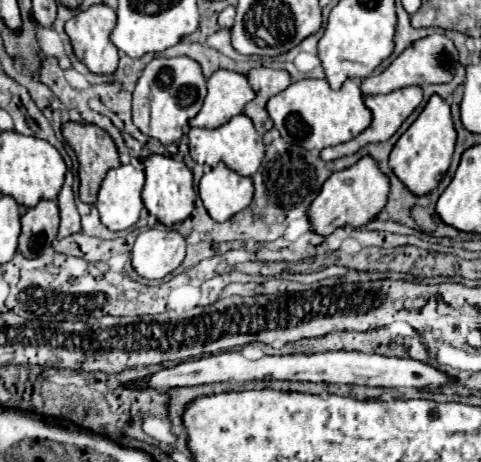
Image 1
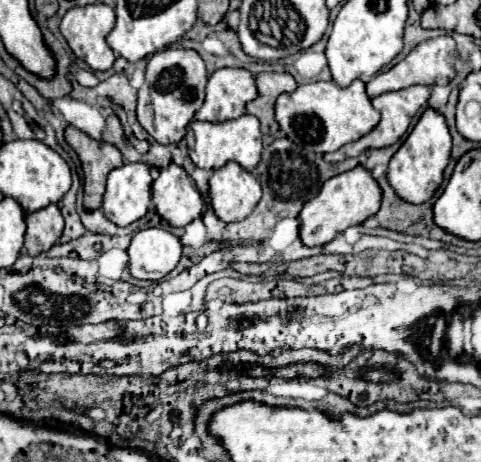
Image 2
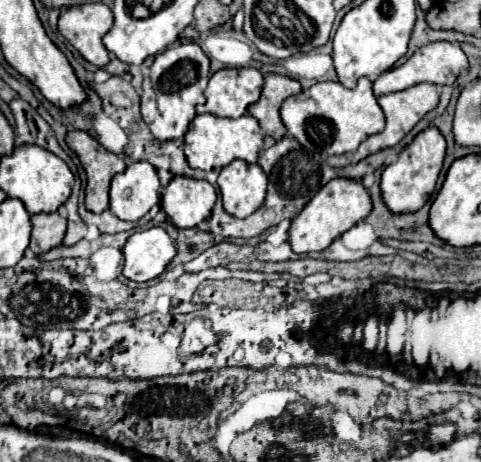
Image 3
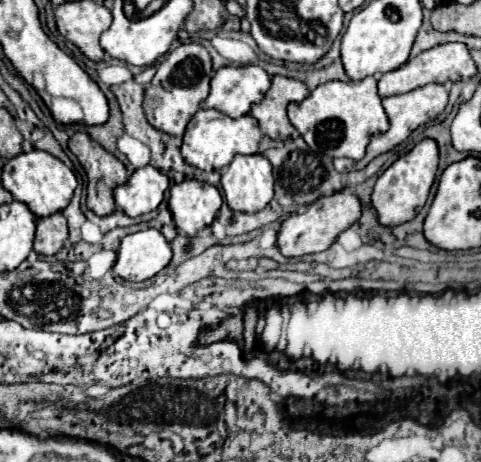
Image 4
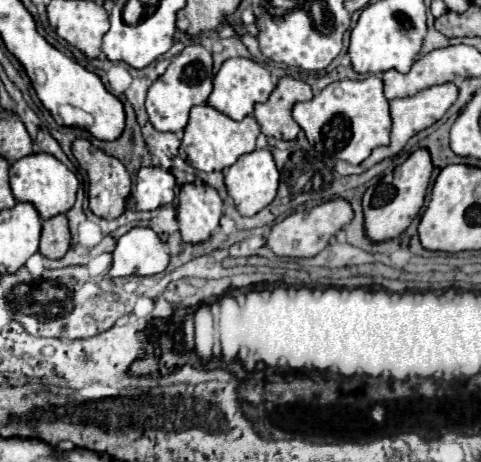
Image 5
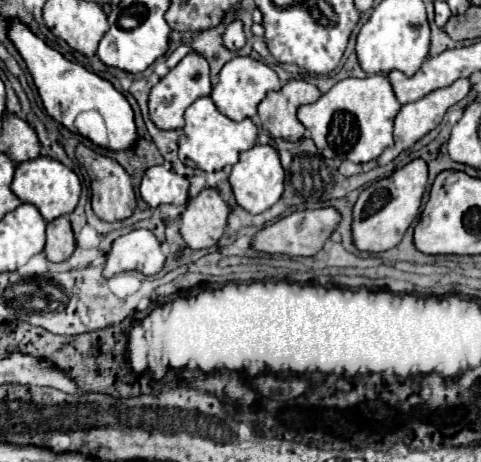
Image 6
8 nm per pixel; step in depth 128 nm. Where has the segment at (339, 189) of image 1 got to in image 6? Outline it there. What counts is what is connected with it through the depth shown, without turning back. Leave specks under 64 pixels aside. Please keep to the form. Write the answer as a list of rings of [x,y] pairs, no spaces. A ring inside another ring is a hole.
[[[320,208],[320,210],[302,210],[292,212],[286,218],[276,220],[274,224],[262,228],[254,240],[252,248],[266,254],[288,254],[288,256],[314,256],[322,250],[324,242],[330,238],[334,228],[340,224],[340,212],[336,208]]]

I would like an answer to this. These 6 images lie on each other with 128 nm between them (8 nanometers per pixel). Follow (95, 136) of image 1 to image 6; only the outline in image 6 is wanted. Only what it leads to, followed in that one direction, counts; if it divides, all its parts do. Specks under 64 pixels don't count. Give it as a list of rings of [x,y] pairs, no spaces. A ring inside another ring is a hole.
[[[78,144],[76,158],[86,168],[86,172],[92,180],[90,188],[92,188],[92,210],[94,210],[94,214],[106,222],[116,222],[116,220],[128,218],[132,214],[132,210],[136,208],[136,194],[132,188],[130,174],[114,158],[102,156],[102,154],[86,148],[84,144]]]

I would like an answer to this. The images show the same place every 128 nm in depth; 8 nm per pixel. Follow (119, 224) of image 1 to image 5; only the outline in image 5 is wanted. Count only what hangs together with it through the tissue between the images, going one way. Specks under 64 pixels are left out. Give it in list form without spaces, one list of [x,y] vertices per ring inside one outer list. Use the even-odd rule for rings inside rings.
[[[146,166],[138,170],[136,186],[126,202],[132,210],[156,210],[158,206],[174,200],[174,186],[176,178],[168,170]]]

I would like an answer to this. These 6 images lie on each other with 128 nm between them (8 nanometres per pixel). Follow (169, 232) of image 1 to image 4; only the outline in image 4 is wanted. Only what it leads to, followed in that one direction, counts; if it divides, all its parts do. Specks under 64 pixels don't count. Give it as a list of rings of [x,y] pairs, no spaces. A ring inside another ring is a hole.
[[[140,230],[128,234],[122,240],[118,248],[118,260],[114,264],[114,276],[144,282],[156,276],[162,268],[166,268],[170,258],[170,244],[160,230]]]

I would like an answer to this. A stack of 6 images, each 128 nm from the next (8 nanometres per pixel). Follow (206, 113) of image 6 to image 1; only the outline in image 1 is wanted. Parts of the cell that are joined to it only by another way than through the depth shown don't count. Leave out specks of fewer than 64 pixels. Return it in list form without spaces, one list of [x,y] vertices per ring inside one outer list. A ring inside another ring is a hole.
[[[244,114],[234,116],[230,122],[222,124],[220,128],[214,128],[214,130],[192,128],[188,138],[190,138],[190,156],[198,164],[218,166],[220,162],[224,162],[226,168],[238,172],[240,176],[252,176],[264,160],[262,136],[256,132],[252,120],[248,120],[248,116],[244,116]]]

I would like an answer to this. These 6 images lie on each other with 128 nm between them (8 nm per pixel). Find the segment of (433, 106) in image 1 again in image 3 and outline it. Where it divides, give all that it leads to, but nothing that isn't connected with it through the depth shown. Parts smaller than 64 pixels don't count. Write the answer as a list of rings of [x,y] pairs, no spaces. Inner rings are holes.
[[[428,126],[422,130],[408,148],[404,148],[390,166],[384,168],[382,172],[382,198],[386,206],[396,212],[396,214],[408,214],[420,210],[432,196],[440,170],[444,166],[444,156],[446,156],[446,140],[442,132],[436,126]]]

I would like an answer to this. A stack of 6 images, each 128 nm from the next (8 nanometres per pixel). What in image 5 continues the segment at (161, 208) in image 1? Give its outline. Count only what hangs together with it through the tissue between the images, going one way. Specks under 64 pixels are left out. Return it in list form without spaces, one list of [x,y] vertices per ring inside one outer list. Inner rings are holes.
[[[208,184],[180,186],[176,218],[184,242],[198,244],[210,238],[222,216],[222,198]]]

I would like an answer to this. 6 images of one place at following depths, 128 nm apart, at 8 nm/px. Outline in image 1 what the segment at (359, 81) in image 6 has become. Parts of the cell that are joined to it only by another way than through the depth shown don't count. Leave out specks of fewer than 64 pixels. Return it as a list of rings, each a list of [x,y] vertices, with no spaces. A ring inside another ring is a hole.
[[[326,80],[292,82],[284,92],[268,100],[266,112],[284,142],[306,150],[324,150],[328,146],[348,142],[372,122],[372,112],[364,106],[360,86],[354,80],[346,80],[340,90],[332,90]]]

